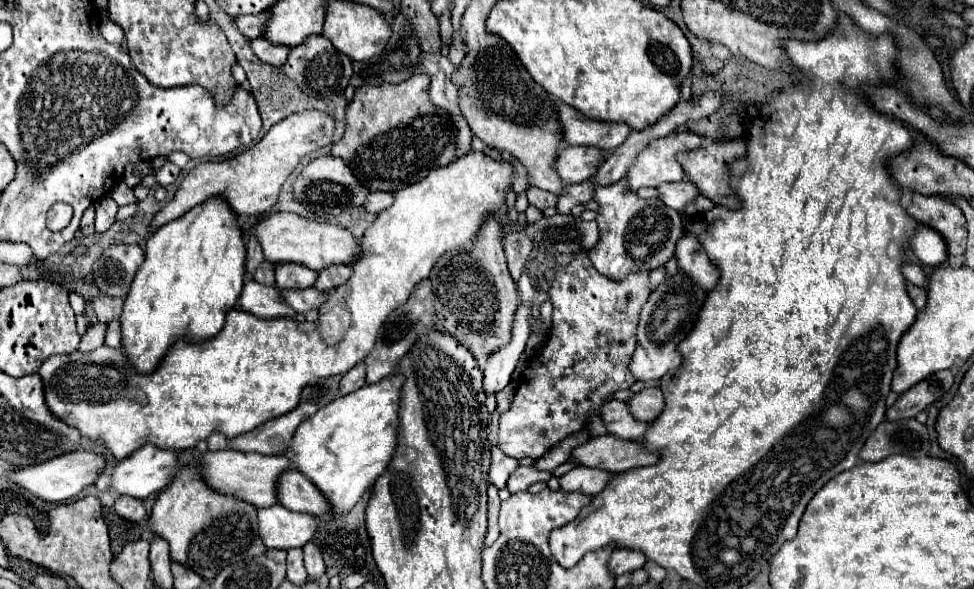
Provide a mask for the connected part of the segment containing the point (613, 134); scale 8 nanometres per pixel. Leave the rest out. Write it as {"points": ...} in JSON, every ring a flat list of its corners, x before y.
{"points":[[562,104,558,108,560,122,564,128,564,144,576,146,596,146,614,150,630,134,630,126,624,122,600,122,584,116,572,106]]}

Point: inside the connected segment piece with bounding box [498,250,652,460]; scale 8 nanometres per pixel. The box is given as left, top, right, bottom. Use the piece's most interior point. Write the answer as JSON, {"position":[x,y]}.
{"position":[584,360]}

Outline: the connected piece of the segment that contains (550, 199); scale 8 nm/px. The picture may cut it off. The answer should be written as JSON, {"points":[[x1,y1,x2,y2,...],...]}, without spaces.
{"points":[[532,186,532,188,526,192,526,196,528,196,528,202,530,202,532,206,540,208,540,210,552,208,552,206,556,206,556,202,558,202,558,196,556,196,556,194,544,192,544,190,536,188,536,186]]}

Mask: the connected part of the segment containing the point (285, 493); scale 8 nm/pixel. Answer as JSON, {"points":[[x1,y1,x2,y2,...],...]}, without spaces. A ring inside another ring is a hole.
{"points":[[288,470,280,476,278,500,288,510,308,512,308,514,314,514,314,516,330,514,330,502,298,470]]}

